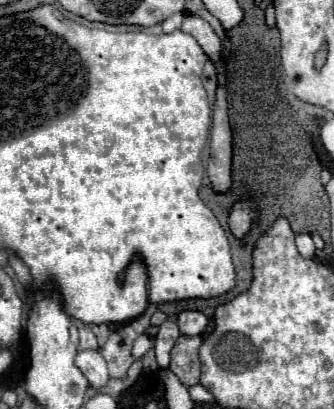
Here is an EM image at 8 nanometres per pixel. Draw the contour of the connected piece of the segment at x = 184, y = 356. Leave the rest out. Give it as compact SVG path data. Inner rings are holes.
M180 335L180 339L172 349L170 371L174 371L186 387L190 387L192 383L198 383L200 379L200 359L198 359L200 343L202 343L200 337Z

